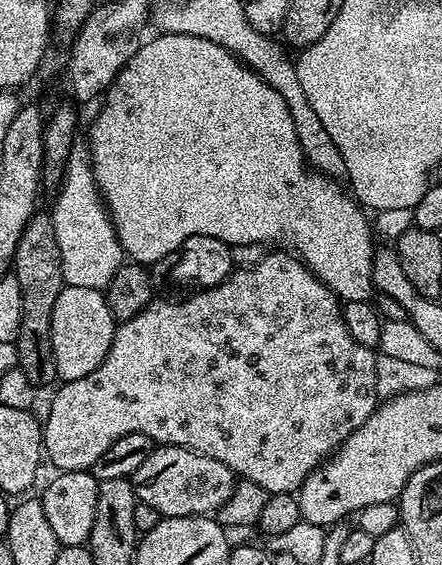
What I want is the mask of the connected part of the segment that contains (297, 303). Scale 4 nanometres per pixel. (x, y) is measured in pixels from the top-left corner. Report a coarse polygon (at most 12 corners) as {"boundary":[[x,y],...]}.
{"boundary":[[292,251],[118,323],[43,452],[123,434],[296,493],[377,408]]}

